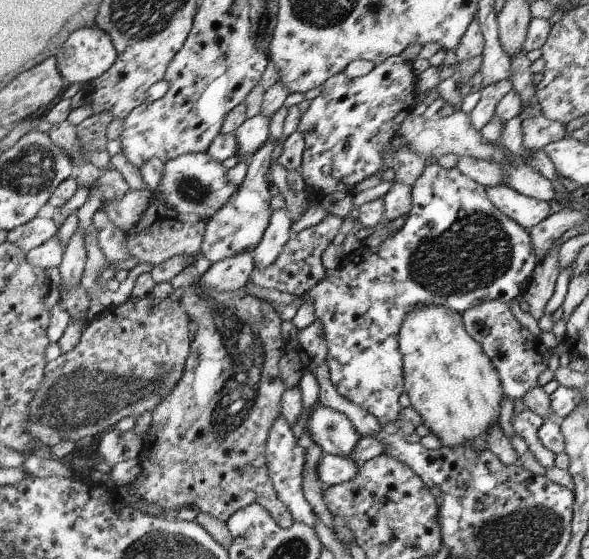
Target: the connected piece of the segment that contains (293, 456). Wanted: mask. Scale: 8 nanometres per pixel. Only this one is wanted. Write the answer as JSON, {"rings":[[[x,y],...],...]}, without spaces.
{"rings":[[[280,415],[274,421],[269,430],[269,435],[265,446],[265,459],[267,464],[267,473],[270,482],[273,484],[275,493],[278,493],[278,499],[287,508],[287,512],[292,515],[294,522],[304,523],[307,527],[314,528],[317,516],[312,507],[304,498],[302,490],[302,472],[305,464],[305,449],[297,443],[297,438],[293,435],[293,429],[290,423]]]}

